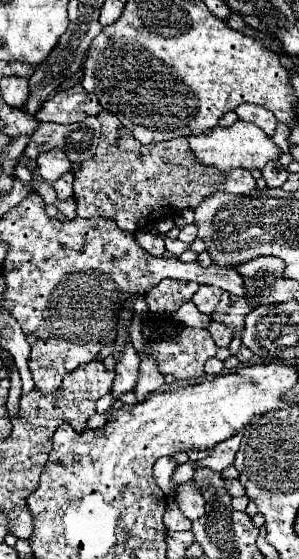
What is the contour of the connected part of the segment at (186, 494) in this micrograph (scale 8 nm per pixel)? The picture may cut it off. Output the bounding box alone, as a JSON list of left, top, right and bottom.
[176,482,204,520]

